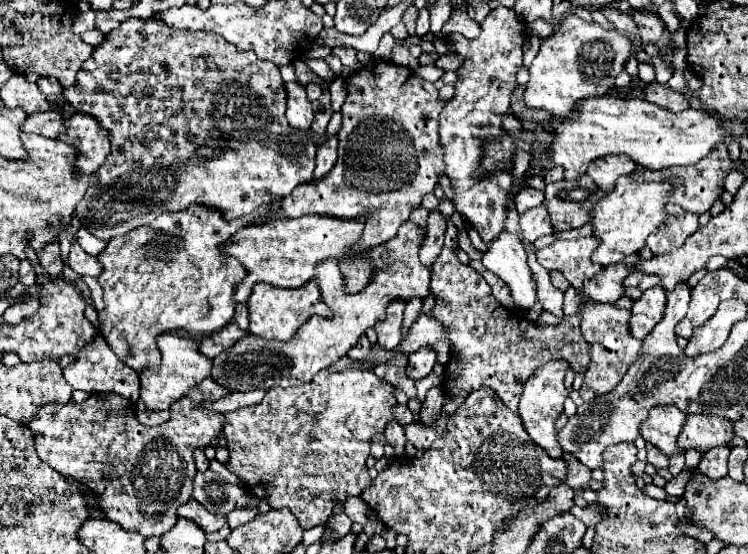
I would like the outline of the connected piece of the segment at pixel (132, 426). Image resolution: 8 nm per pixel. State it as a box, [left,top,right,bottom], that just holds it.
[28,377,232,537]

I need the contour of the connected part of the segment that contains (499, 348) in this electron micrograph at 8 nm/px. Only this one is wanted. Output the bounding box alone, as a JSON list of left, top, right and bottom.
[406,247,590,449]

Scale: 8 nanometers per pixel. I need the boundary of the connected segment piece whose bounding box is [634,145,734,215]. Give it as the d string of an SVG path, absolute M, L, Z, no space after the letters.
M718 145L718 149L714 149L704 161L698 161L696 165L688 165L688 167L670 167L670 169L662 169L662 171L634 171L634 175L640 175L640 181L664 181L666 177L670 177L670 181L676 185L676 193L670 197L672 203L680 205L684 211L688 213L696 213L702 215L706 213L714 201L720 199L720 195L724 193L724 181L728 177L728 173L732 171L732 159L728 155L726 145Z

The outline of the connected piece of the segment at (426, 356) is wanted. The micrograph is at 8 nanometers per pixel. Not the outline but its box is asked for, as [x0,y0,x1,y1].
[408,347,438,379]

